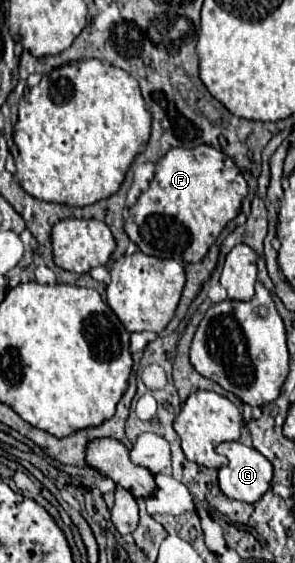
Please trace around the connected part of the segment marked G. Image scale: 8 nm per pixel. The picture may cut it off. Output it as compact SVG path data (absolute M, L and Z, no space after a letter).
M225 442L225 444L219 444L217 446L217 452L223 454L223 456L227 456L227 460L229 460L229 464L219 470L219 486L221 486L221 492L227 498L253 504L253 502L257 502L271 488L273 466L255 448L245 446L243 442Z

